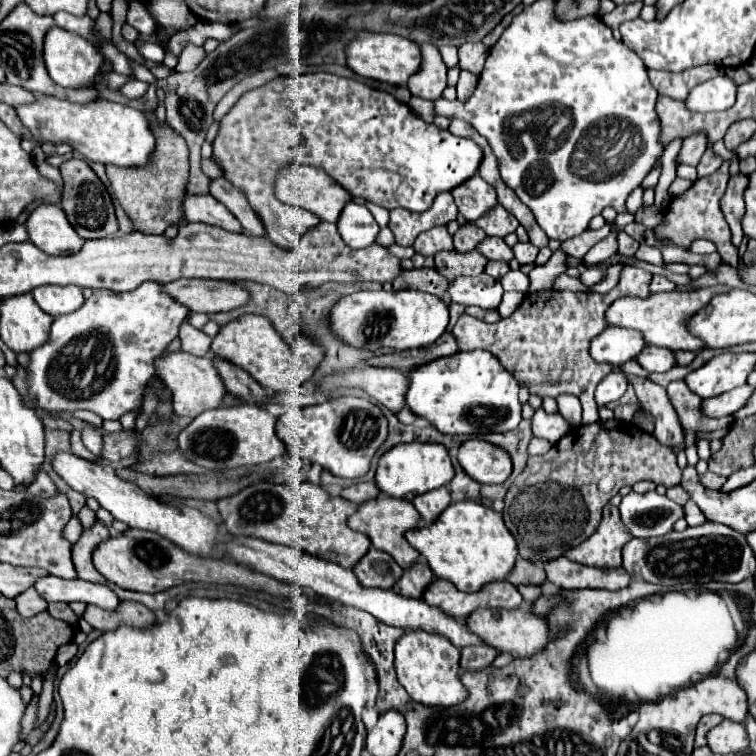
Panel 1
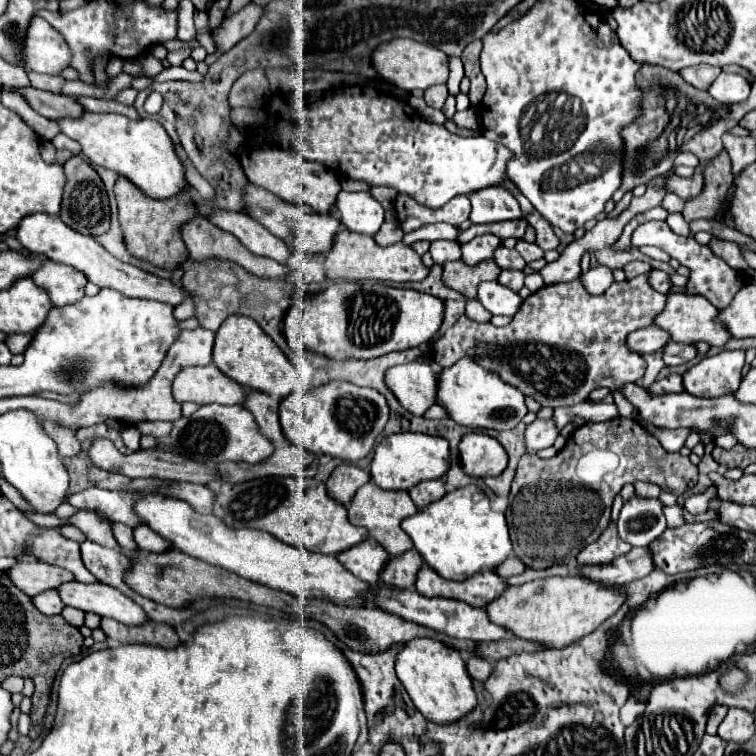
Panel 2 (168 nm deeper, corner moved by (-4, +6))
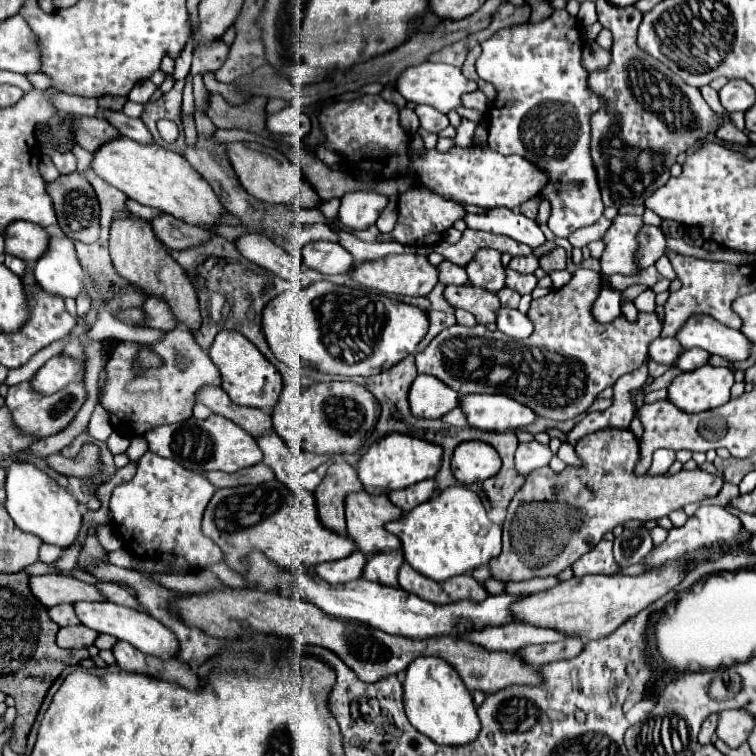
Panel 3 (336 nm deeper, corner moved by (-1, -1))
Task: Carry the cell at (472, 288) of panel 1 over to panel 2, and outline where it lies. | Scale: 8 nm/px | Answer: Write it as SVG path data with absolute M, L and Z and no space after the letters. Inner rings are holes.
M482 282L478 288L478 300L490 314L502 314L510 318L514 318L522 304L522 298L516 292L510 292L510 288L498 282Z

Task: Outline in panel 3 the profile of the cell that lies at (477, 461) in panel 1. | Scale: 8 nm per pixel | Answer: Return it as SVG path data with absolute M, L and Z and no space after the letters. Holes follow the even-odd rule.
M483 441L459 443L451 461L453 475L463 485L495 477L499 473L499 467L499 453Z

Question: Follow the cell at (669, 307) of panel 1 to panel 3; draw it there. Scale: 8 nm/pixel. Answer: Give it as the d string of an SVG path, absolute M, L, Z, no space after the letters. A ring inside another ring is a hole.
M691 315L687 323L679 329L679 343L685 349L705 349L727 361L741 361L749 357L751 343L741 331L729 329L709 315Z

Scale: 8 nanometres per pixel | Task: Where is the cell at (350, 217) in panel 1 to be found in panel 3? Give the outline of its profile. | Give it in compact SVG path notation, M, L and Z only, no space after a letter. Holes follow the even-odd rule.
M355 191L341 197L339 221L355 231L371 227L387 205L387 197L375 191Z

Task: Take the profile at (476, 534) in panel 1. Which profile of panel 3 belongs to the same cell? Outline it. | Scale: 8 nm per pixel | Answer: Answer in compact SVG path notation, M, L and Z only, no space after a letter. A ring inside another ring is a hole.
M455 485L441 491L411 509L403 519L387 523L385 529L401 539L405 561L415 571L435 581L467 575L477 567L487 565L501 551L501 527L487 519L479 495L465 485Z

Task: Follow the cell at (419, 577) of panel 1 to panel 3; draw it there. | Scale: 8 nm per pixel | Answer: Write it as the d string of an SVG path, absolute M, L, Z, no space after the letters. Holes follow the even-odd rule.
M399 551L379 553L367 561L365 571L363 571L363 579L391 585L391 587L399 587L397 575L399 575L399 567L403 563L405 563L405 559L403 559L403 553L399 553Z

